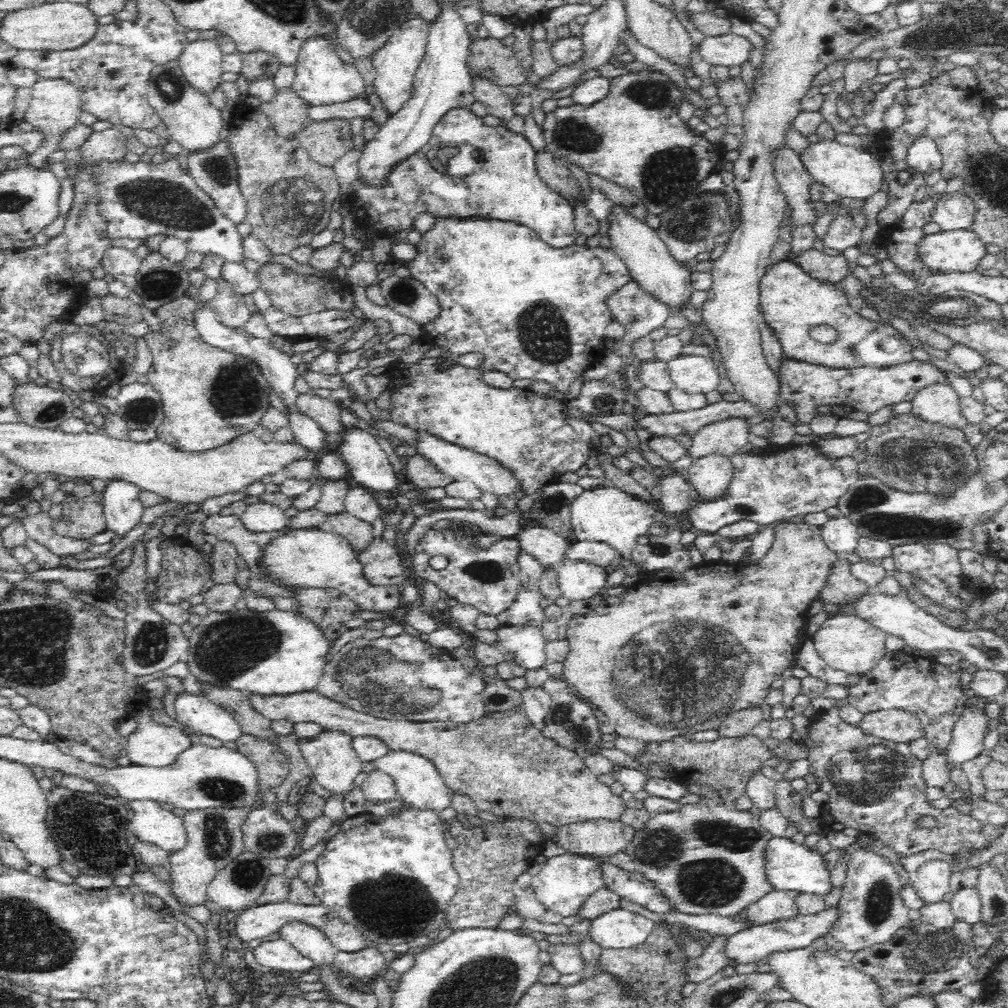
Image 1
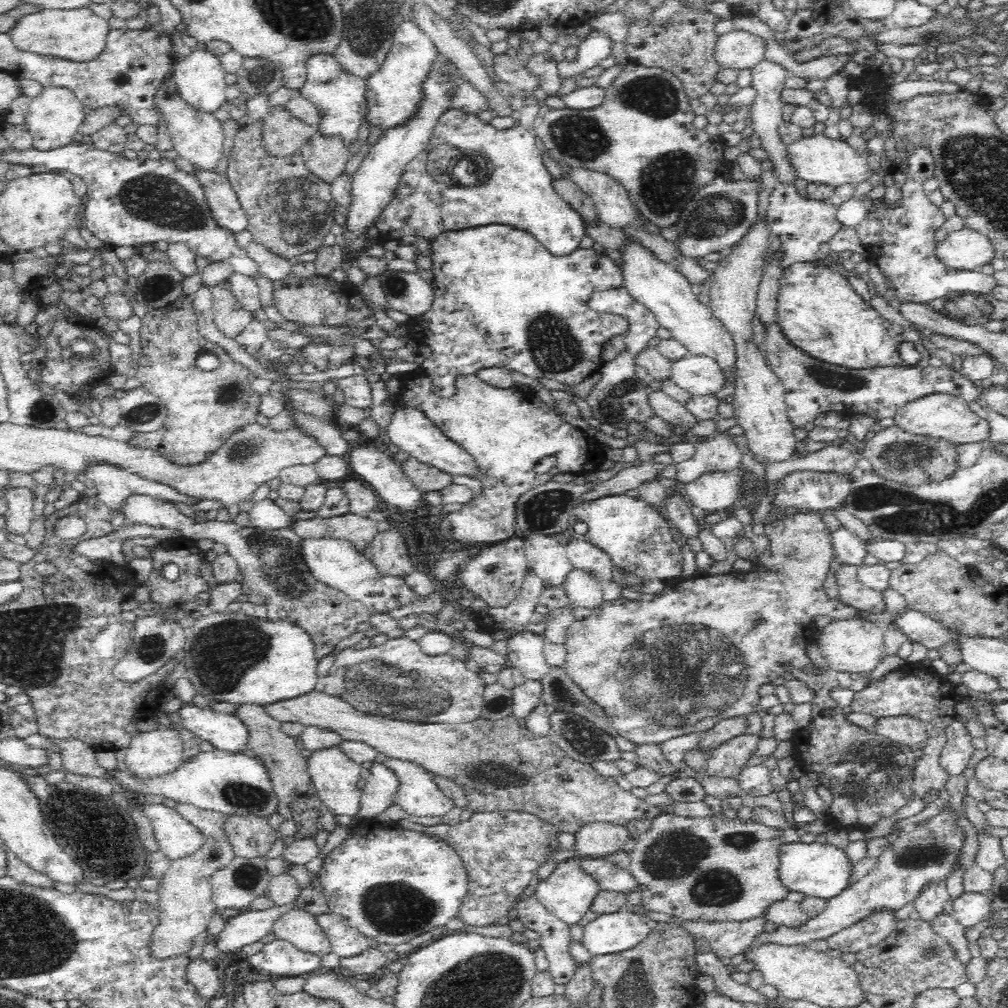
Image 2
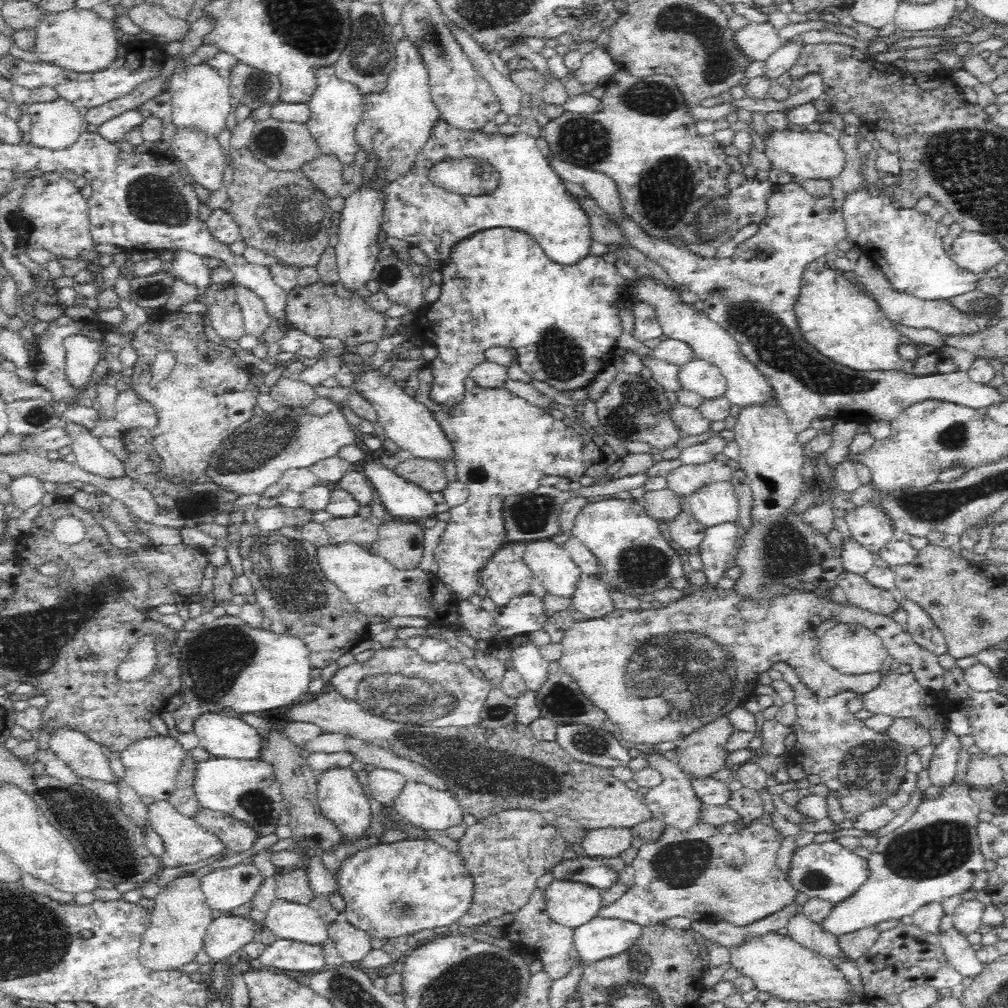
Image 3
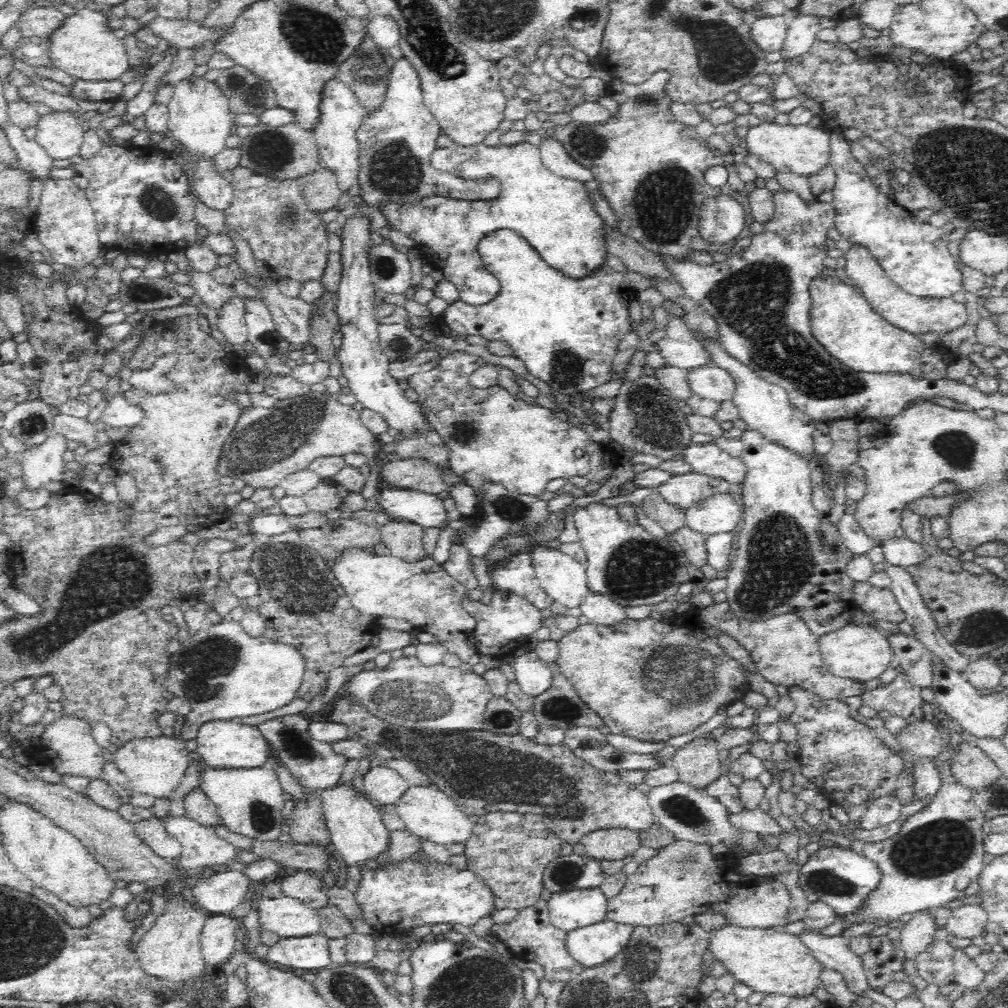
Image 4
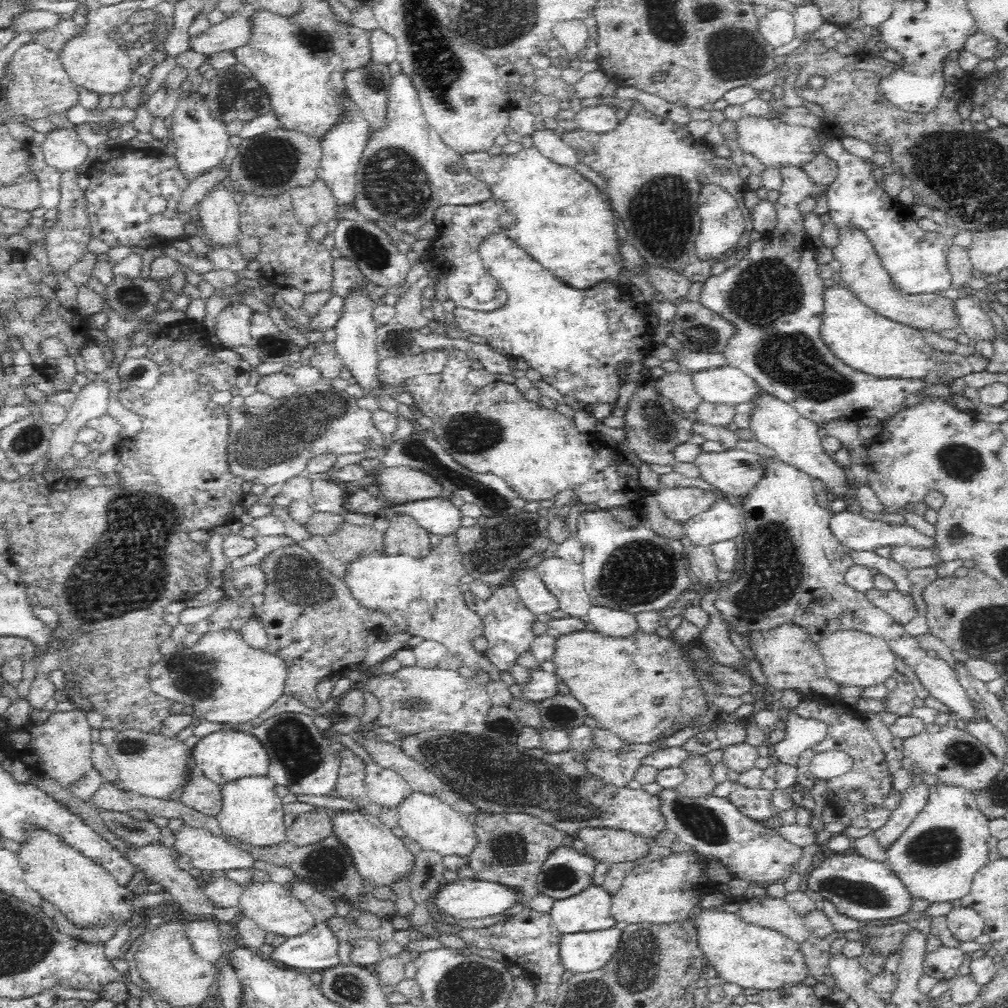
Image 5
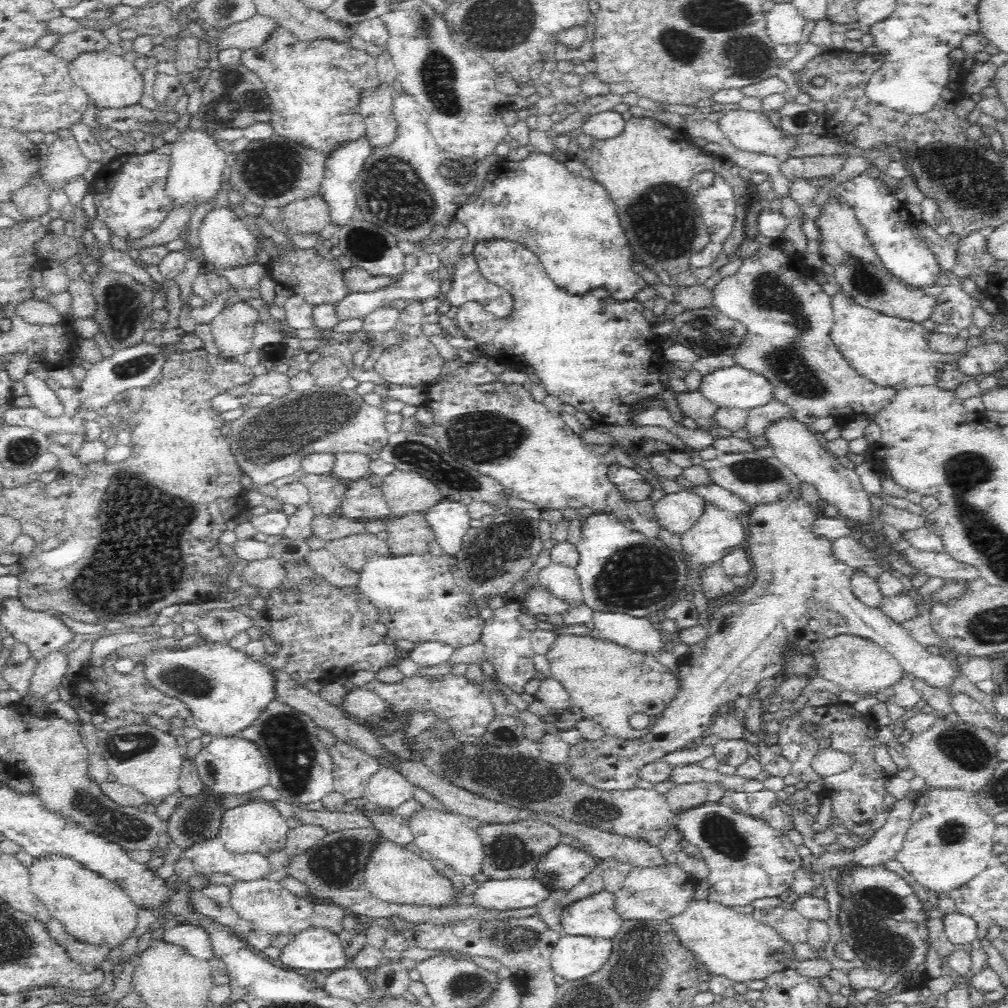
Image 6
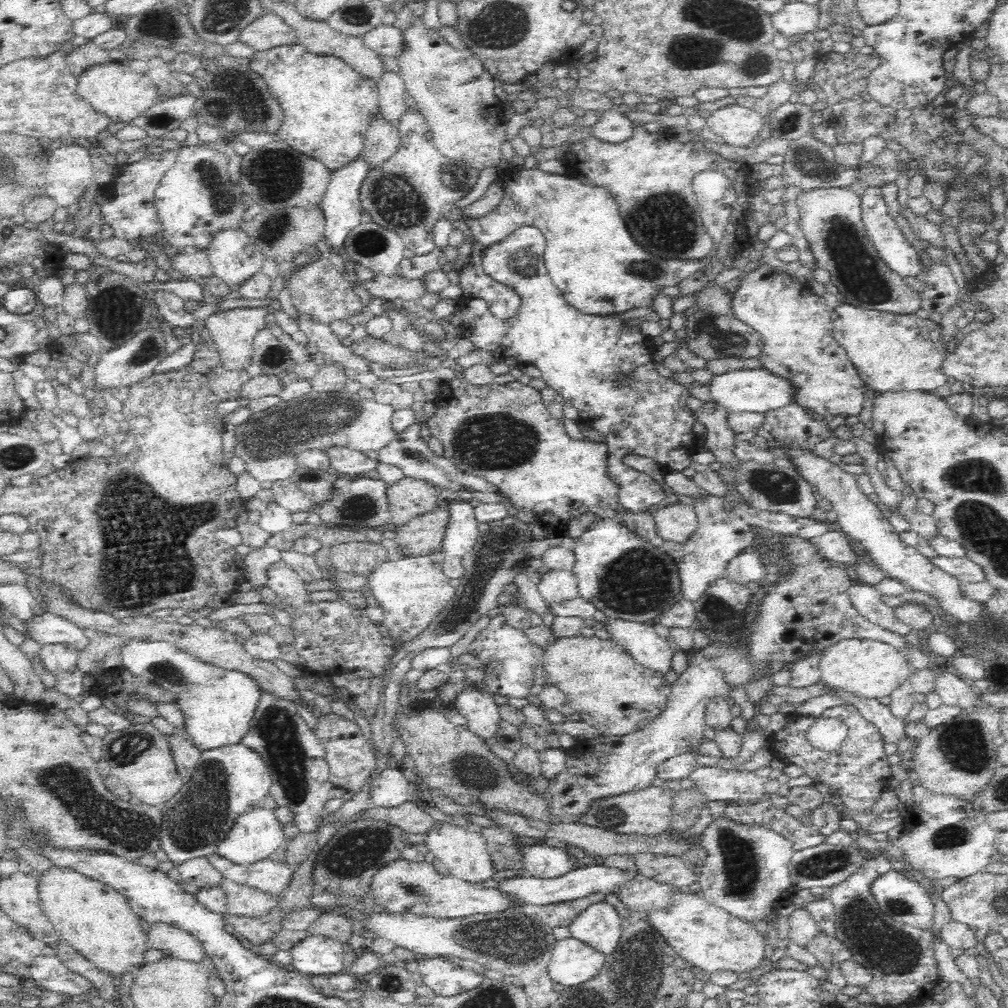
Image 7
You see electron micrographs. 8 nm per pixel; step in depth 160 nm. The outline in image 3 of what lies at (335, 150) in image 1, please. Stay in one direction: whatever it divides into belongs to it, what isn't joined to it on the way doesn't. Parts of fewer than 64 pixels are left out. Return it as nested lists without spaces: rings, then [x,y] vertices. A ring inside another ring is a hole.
[[[320,153],[312,162],[306,162],[301,169],[319,193],[324,194],[326,198],[330,200],[340,196],[345,182],[342,179],[342,163],[335,156],[324,156]]]

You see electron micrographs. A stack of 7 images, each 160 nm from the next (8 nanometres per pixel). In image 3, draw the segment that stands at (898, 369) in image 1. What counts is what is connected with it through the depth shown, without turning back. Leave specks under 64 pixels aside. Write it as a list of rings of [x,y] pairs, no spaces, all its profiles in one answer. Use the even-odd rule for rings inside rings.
[[[841,130],[838,135],[838,144],[845,152],[845,165],[838,176],[830,178],[832,182],[830,195],[825,198],[812,197],[805,191],[802,181],[793,180],[786,184],[775,185],[772,197],[768,200],[766,218],[759,224],[757,233],[739,243],[735,252],[726,258],[698,256],[686,247],[682,248],[668,241],[650,238],[642,229],[622,215],[618,189],[605,174],[560,160],[552,152],[548,154],[548,162],[558,176],[568,180],[568,182],[576,182],[576,184],[583,186],[588,197],[593,199],[606,215],[614,217],[620,223],[620,227],[624,229],[624,235],[628,237],[631,246],[666,270],[682,291],[694,292],[702,302],[705,302],[705,315],[730,334],[748,362],[754,364],[770,381],[778,395],[780,407],[785,411],[791,429],[796,434],[810,428],[814,419],[832,418],[836,421],[857,422],[859,424],[877,420],[890,422],[905,408],[925,400],[951,402],[974,410],[1004,404],[1007,399],[998,392],[996,387],[972,382],[967,371],[924,376],[914,376],[898,370],[858,372],[858,370],[852,370],[828,359],[802,337],[798,326],[796,307],[794,307],[797,305],[800,288],[802,288],[802,274],[811,262],[818,260],[820,256],[824,256],[828,252],[836,251],[836,244],[847,237],[842,217],[844,198],[846,198],[846,194],[850,194],[854,187],[862,186],[862,182],[866,180],[865,171],[862,170],[863,160],[858,152],[858,136],[847,134]]]

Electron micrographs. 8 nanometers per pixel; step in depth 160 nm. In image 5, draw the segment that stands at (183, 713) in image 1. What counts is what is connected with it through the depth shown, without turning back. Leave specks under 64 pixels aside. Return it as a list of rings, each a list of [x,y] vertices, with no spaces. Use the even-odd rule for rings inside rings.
[[[226,728],[212,732],[200,740],[193,740],[190,746],[193,748],[197,771],[221,786],[228,782],[242,780],[242,778],[267,776],[268,774],[269,754],[252,734]]]

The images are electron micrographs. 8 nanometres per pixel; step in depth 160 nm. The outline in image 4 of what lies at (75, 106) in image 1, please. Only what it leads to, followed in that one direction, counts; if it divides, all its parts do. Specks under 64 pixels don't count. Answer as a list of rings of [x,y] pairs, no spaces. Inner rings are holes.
[[[70,113],[40,116],[35,142],[55,161],[78,157],[84,138],[84,126]]]

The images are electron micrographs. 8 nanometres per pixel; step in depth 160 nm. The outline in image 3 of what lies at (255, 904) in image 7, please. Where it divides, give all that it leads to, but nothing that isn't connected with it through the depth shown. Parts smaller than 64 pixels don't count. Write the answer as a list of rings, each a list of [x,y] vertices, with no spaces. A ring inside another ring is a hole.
[[[284,899],[272,901],[267,910],[265,926],[278,939],[323,945],[329,938],[327,924],[310,905]]]

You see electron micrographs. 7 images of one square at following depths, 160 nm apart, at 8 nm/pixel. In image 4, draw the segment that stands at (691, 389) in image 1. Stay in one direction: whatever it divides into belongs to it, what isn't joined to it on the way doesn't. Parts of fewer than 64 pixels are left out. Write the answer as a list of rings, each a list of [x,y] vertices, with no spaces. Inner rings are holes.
[[[714,365],[701,366],[688,373],[690,388],[700,398],[714,402],[732,401],[736,392],[736,383],[729,370]]]

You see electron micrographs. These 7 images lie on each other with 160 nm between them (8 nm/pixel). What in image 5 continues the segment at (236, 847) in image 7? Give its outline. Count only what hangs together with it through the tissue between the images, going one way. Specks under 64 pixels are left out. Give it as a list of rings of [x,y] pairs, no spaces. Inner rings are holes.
[[[269,776],[242,778],[242,780],[222,785],[224,804],[216,818],[223,836],[256,848],[278,846],[286,842],[284,806],[281,798],[274,791],[275,786],[276,783]]]

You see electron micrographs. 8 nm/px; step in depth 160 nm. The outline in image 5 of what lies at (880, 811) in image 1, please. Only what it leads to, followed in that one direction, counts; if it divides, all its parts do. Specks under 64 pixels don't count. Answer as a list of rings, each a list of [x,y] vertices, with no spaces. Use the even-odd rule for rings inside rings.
[[[811,697],[804,698],[796,706],[796,713],[804,718],[818,719],[826,723],[827,726],[826,736],[818,744],[807,748],[806,751],[802,751],[798,755],[796,782],[808,788],[816,784],[817,778],[813,776],[809,769],[810,761],[816,753],[842,750],[850,754],[854,757],[852,770],[842,774],[842,776],[827,780],[828,803],[838,810],[839,815],[850,818],[852,828],[868,827],[866,810],[874,808],[874,806],[881,806],[892,790],[892,773],[888,770],[885,754],[880,750],[872,729],[866,724],[865,719],[861,718],[858,710],[841,700],[830,704],[830,702],[814,700]],[[854,792],[860,792],[862,800],[858,800],[858,802],[848,800],[848,796],[854,794]]]

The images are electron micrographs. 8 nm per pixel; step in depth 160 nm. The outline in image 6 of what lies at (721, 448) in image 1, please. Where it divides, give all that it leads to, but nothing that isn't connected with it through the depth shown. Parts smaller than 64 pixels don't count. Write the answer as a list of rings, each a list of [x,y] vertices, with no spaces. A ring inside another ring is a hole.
[[[678,491],[664,495],[655,504],[657,521],[661,528],[682,537],[703,513],[703,498],[691,491]]]

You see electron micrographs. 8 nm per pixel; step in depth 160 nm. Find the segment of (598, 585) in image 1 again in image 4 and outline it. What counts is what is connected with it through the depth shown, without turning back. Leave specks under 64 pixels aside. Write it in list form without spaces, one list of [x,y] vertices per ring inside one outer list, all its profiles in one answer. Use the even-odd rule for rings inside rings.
[[[590,592],[586,597],[581,610],[589,624],[616,627],[626,620],[625,609],[608,599],[607,596]]]

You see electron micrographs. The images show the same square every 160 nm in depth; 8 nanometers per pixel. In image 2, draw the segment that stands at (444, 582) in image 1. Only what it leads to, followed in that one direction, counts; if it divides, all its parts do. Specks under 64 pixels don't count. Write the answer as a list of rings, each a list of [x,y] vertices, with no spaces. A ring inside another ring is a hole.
[[[515,536],[484,548],[480,554],[468,559],[462,570],[456,574],[457,583],[471,591],[476,598],[482,598],[489,608],[506,608],[520,593],[529,574],[524,546],[524,538]]]

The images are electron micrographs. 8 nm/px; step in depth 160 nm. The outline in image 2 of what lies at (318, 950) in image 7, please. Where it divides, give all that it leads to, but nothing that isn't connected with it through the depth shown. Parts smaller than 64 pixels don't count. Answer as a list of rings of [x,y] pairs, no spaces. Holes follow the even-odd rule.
[[[274,939],[249,957],[250,964],[261,972],[276,974],[274,977],[300,976],[320,968],[321,957],[298,950],[286,940]]]

